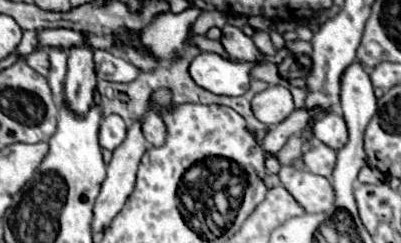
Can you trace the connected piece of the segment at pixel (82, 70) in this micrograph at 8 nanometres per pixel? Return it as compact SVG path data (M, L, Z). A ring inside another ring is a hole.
M75 45L69 49L63 95L65 99L69 99L69 107L73 107L73 111L85 111L85 107L93 103L95 63L91 47Z

